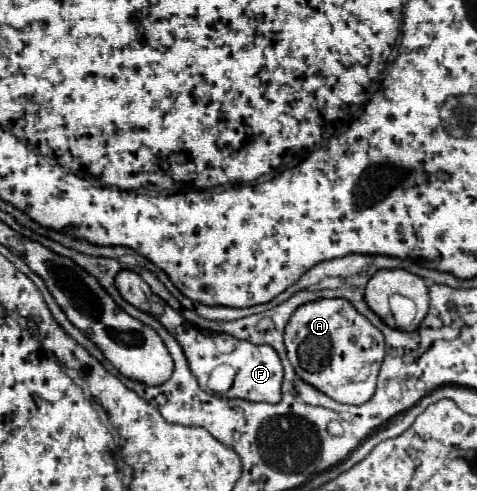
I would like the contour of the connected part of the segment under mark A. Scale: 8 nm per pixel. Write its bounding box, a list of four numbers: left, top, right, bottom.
[284,298,384,404]

